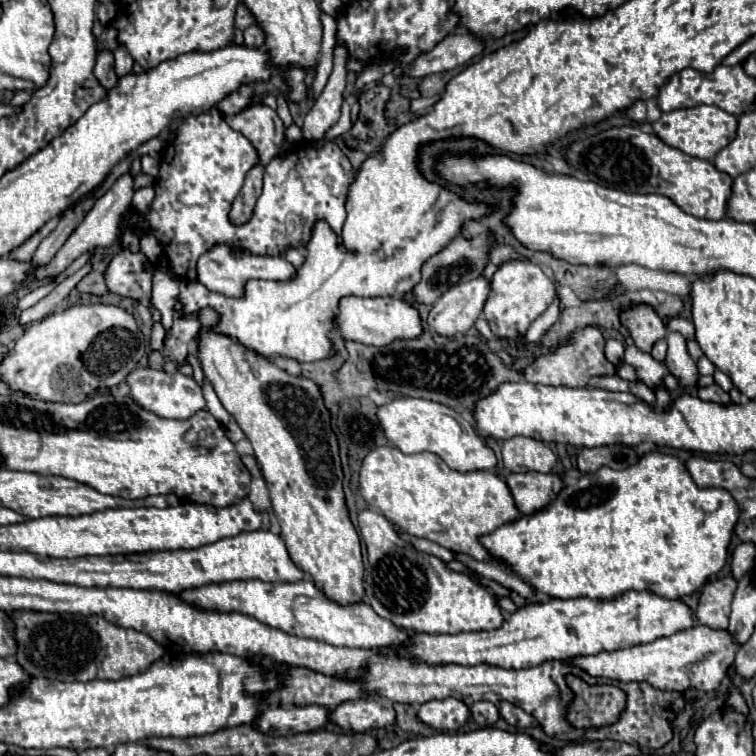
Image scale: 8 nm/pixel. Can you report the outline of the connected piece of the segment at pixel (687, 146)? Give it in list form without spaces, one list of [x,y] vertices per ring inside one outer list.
[[[696,106],[696,108],[680,108],[666,112],[662,114],[660,120],[652,122],[652,128],[658,134],[658,138],[664,140],[668,146],[674,146],[694,158],[714,160],[714,156],[736,138],[738,118],[718,106]]]

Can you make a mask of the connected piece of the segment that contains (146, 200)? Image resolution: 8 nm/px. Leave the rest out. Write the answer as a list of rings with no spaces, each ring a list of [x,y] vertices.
[[[152,186],[142,188],[142,190],[136,190],[136,192],[134,192],[134,198],[132,198],[132,206],[134,206],[138,212],[146,214],[146,212],[150,210],[150,204],[152,204],[154,196],[156,196],[156,192],[154,192]]]

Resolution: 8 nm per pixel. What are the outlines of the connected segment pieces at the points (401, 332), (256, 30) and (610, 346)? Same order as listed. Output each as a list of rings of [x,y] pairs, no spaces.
[[[344,298],[336,316],[336,332],[346,340],[370,346],[388,346],[394,340],[412,340],[422,336],[420,312],[402,298]]]
[[[252,24],[244,30],[244,44],[248,48],[262,48],[264,46],[264,32],[260,30],[260,26]]]
[[[610,338],[610,340],[606,342],[604,354],[606,354],[606,358],[608,358],[608,360],[610,360],[614,366],[618,366],[618,364],[624,360],[624,344],[622,344],[620,340]]]

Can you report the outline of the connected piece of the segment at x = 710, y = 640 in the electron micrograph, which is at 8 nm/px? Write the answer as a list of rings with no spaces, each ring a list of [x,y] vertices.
[[[696,624],[672,636],[658,638],[650,644],[640,644],[614,652],[600,652],[594,656],[576,656],[570,660],[570,664],[578,666],[590,676],[602,676],[620,682],[648,682],[658,690],[686,692],[688,688],[696,688],[702,692],[710,692],[720,688],[720,682],[728,676],[740,648],[742,646],[728,630],[714,630]]]

